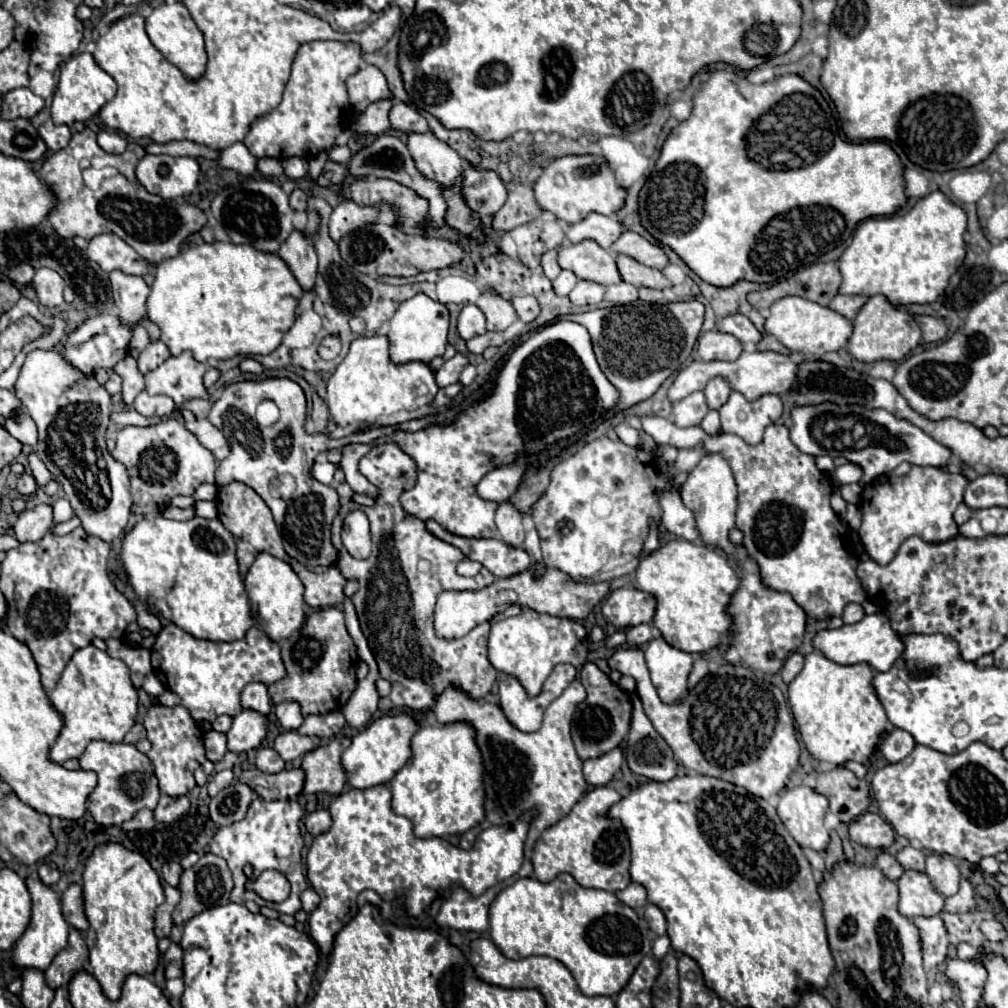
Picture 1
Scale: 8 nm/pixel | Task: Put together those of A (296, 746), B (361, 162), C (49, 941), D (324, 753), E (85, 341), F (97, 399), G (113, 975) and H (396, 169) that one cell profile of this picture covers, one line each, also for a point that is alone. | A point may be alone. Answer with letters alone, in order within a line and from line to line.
A
B H
C
D
E
F
G

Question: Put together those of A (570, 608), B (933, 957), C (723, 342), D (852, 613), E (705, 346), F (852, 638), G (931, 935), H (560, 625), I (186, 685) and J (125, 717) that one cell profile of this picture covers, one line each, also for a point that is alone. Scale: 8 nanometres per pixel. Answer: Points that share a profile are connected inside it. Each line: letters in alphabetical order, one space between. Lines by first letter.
A
B G
C E
D
F
H
I
J

